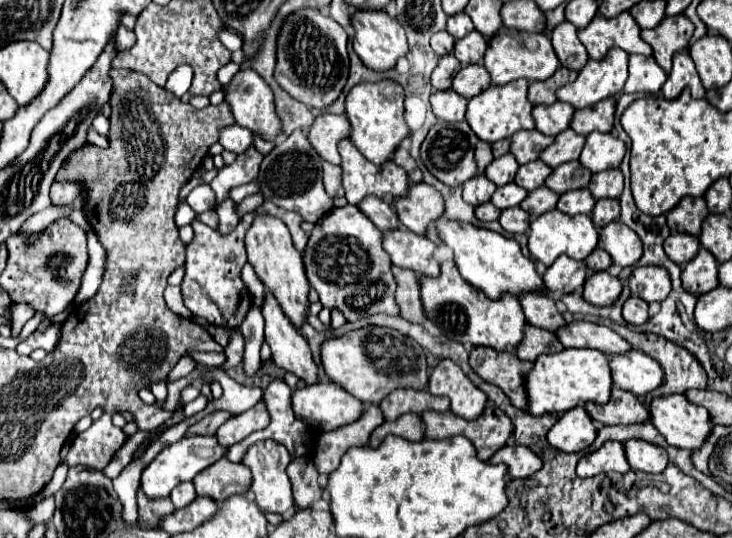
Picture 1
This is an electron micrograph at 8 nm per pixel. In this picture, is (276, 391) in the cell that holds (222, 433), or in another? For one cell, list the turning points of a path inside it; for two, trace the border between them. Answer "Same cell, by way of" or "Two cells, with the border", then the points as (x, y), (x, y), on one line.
Two cells, with the border (228, 450), (235, 443), (240, 443), (249, 435), (269, 426), (269, 412), (262, 402)

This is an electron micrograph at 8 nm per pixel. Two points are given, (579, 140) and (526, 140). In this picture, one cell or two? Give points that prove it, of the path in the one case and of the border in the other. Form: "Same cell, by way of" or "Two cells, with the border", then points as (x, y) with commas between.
Two cells, with the border (540, 158), (541, 153), (549, 145), (551, 145), (551, 143), (553, 143), (554, 136)

